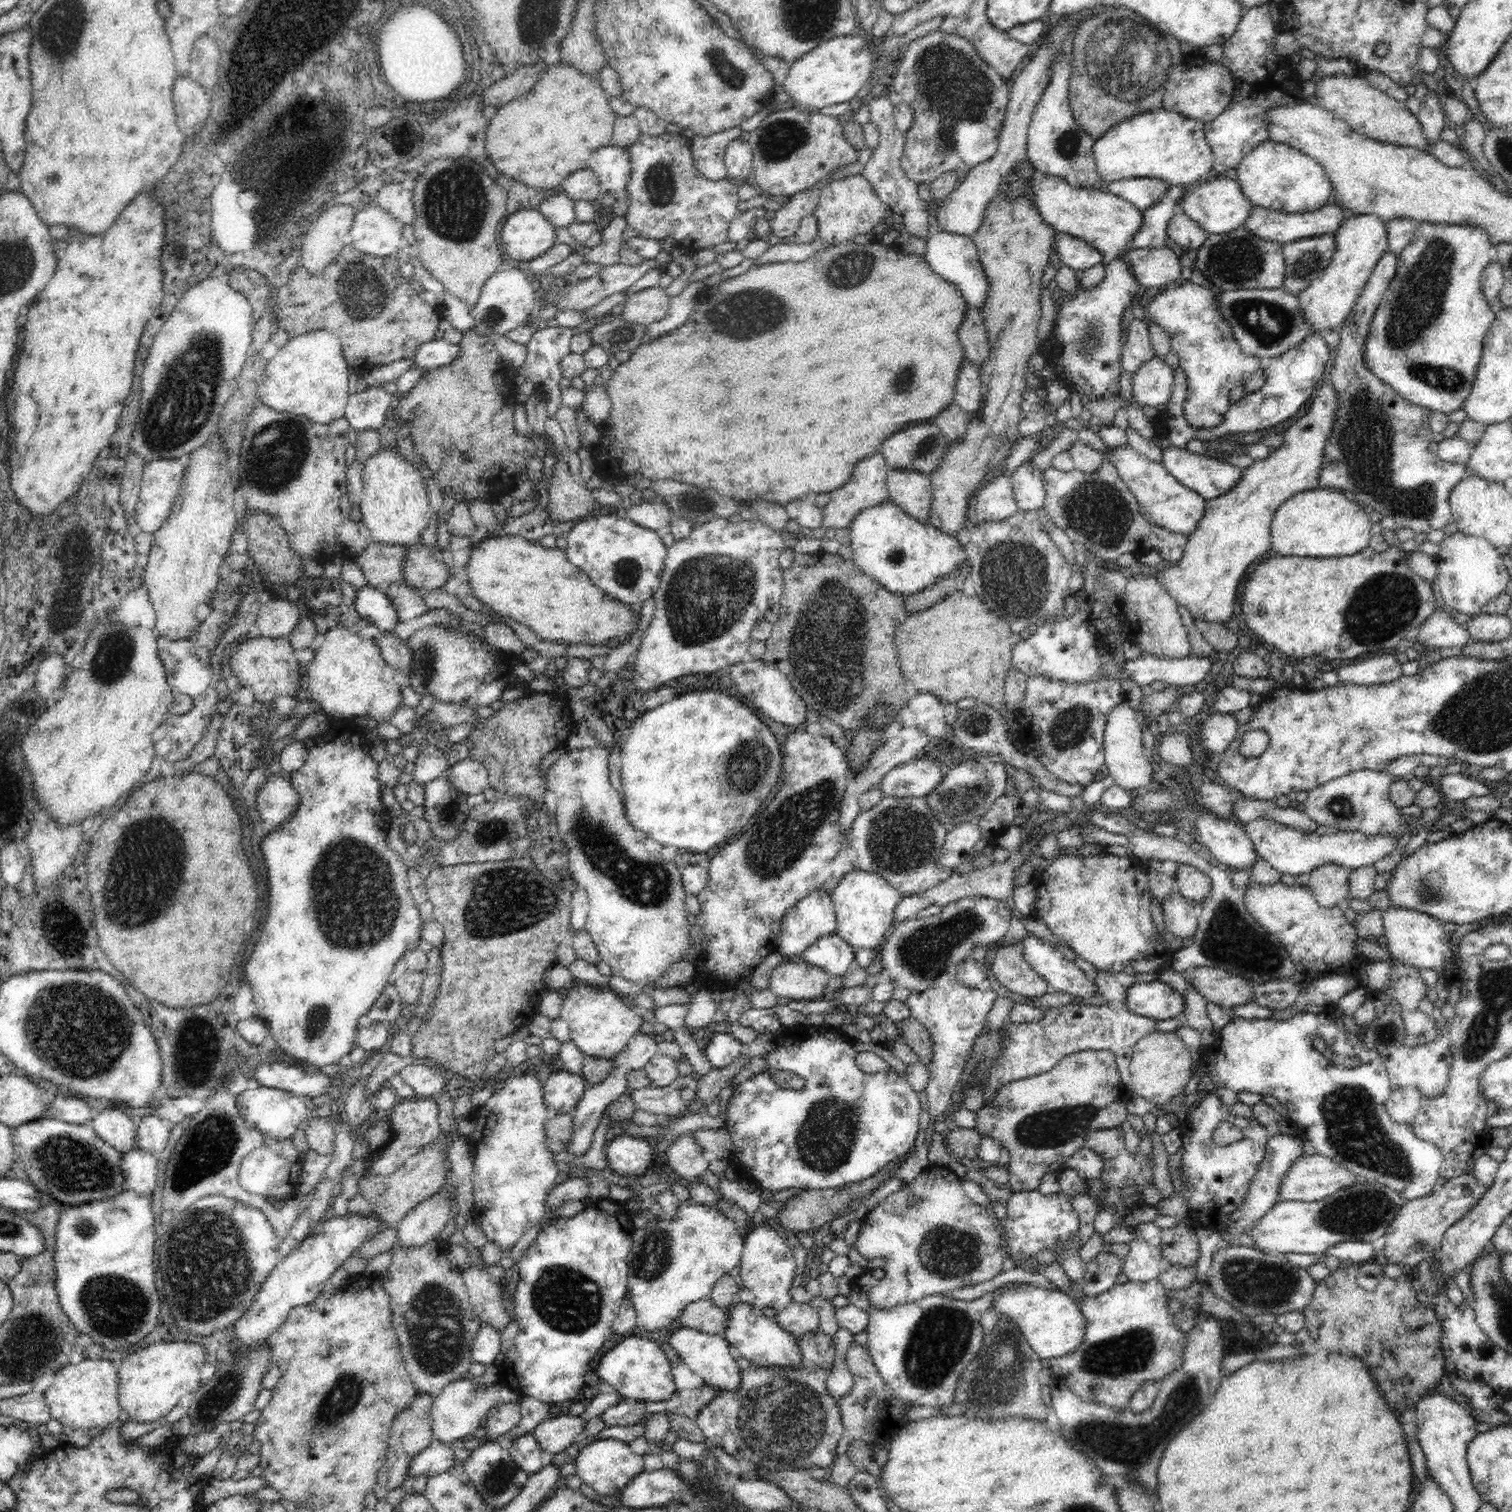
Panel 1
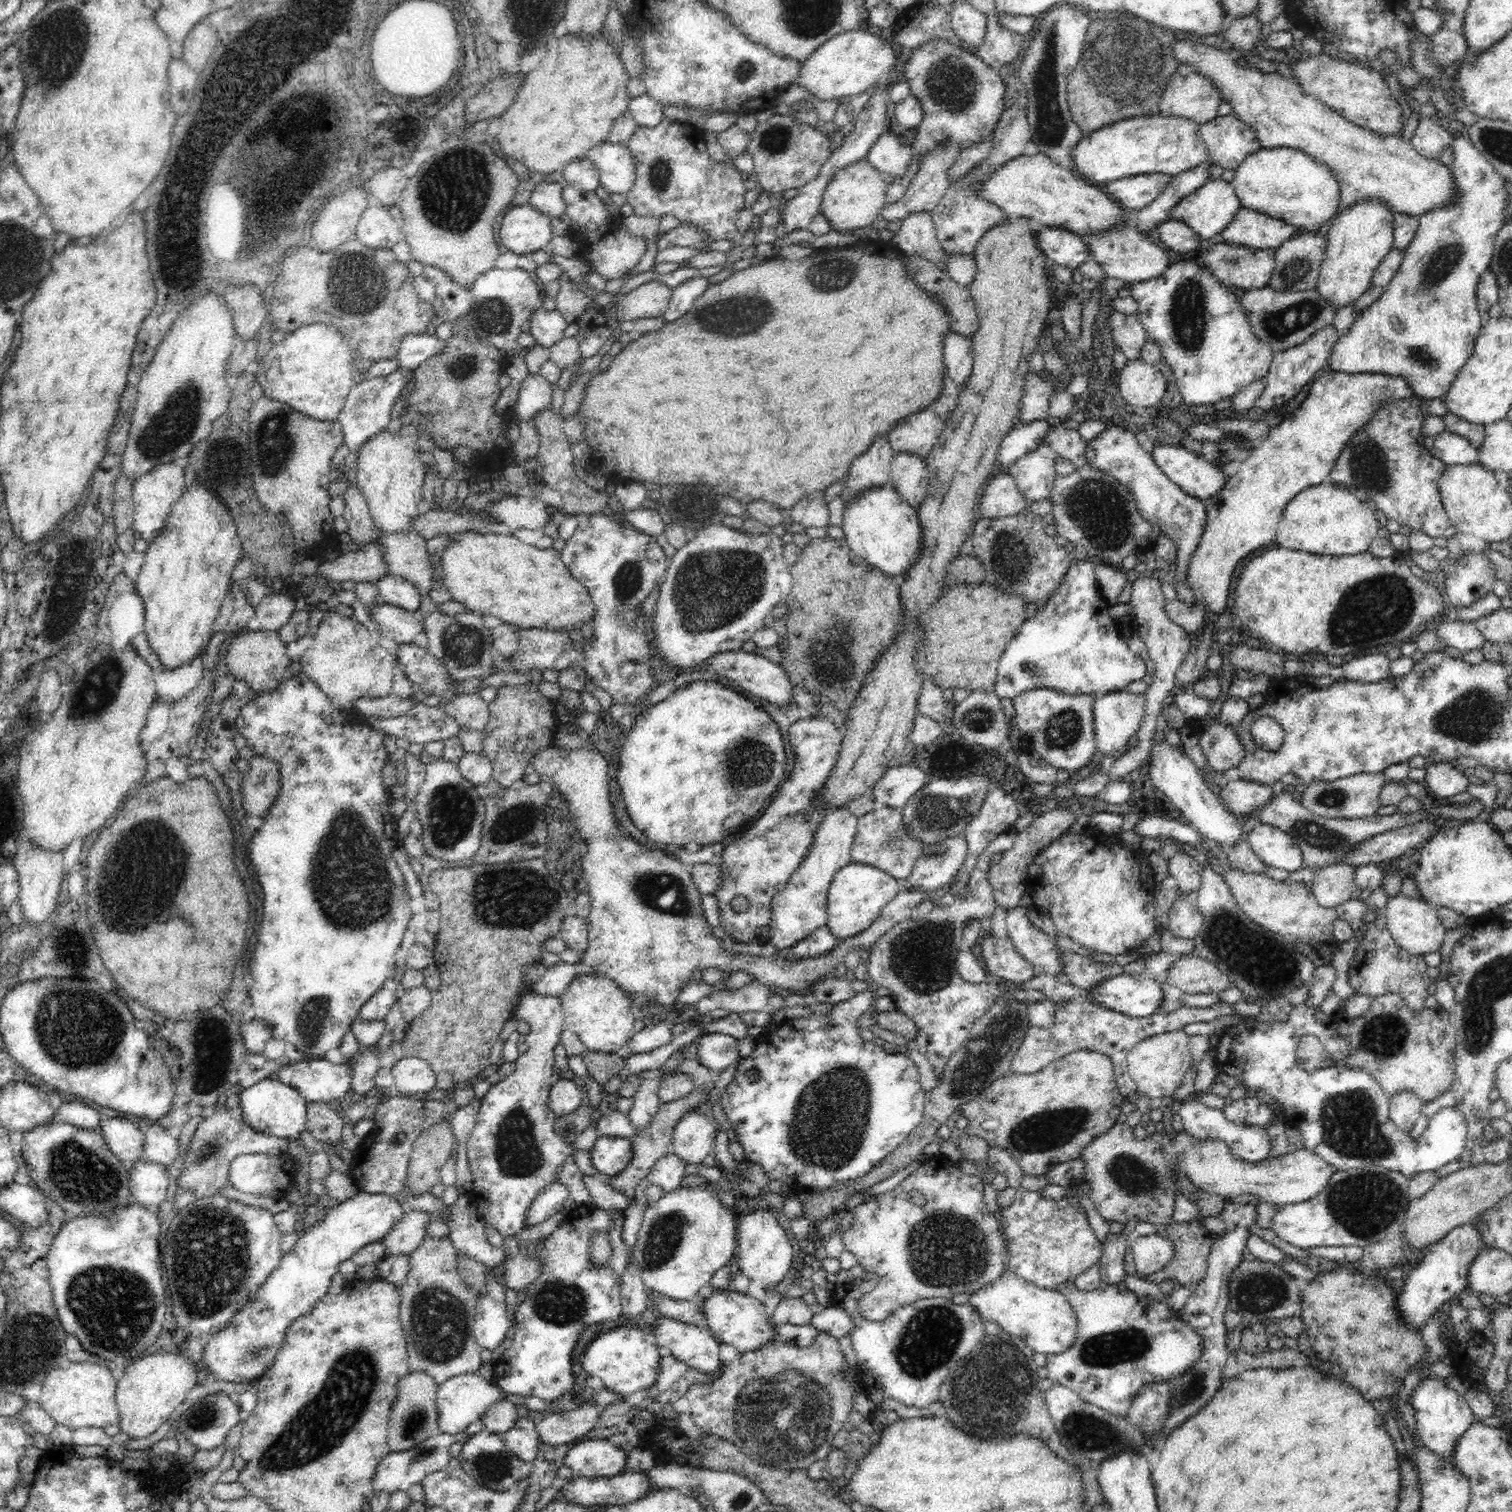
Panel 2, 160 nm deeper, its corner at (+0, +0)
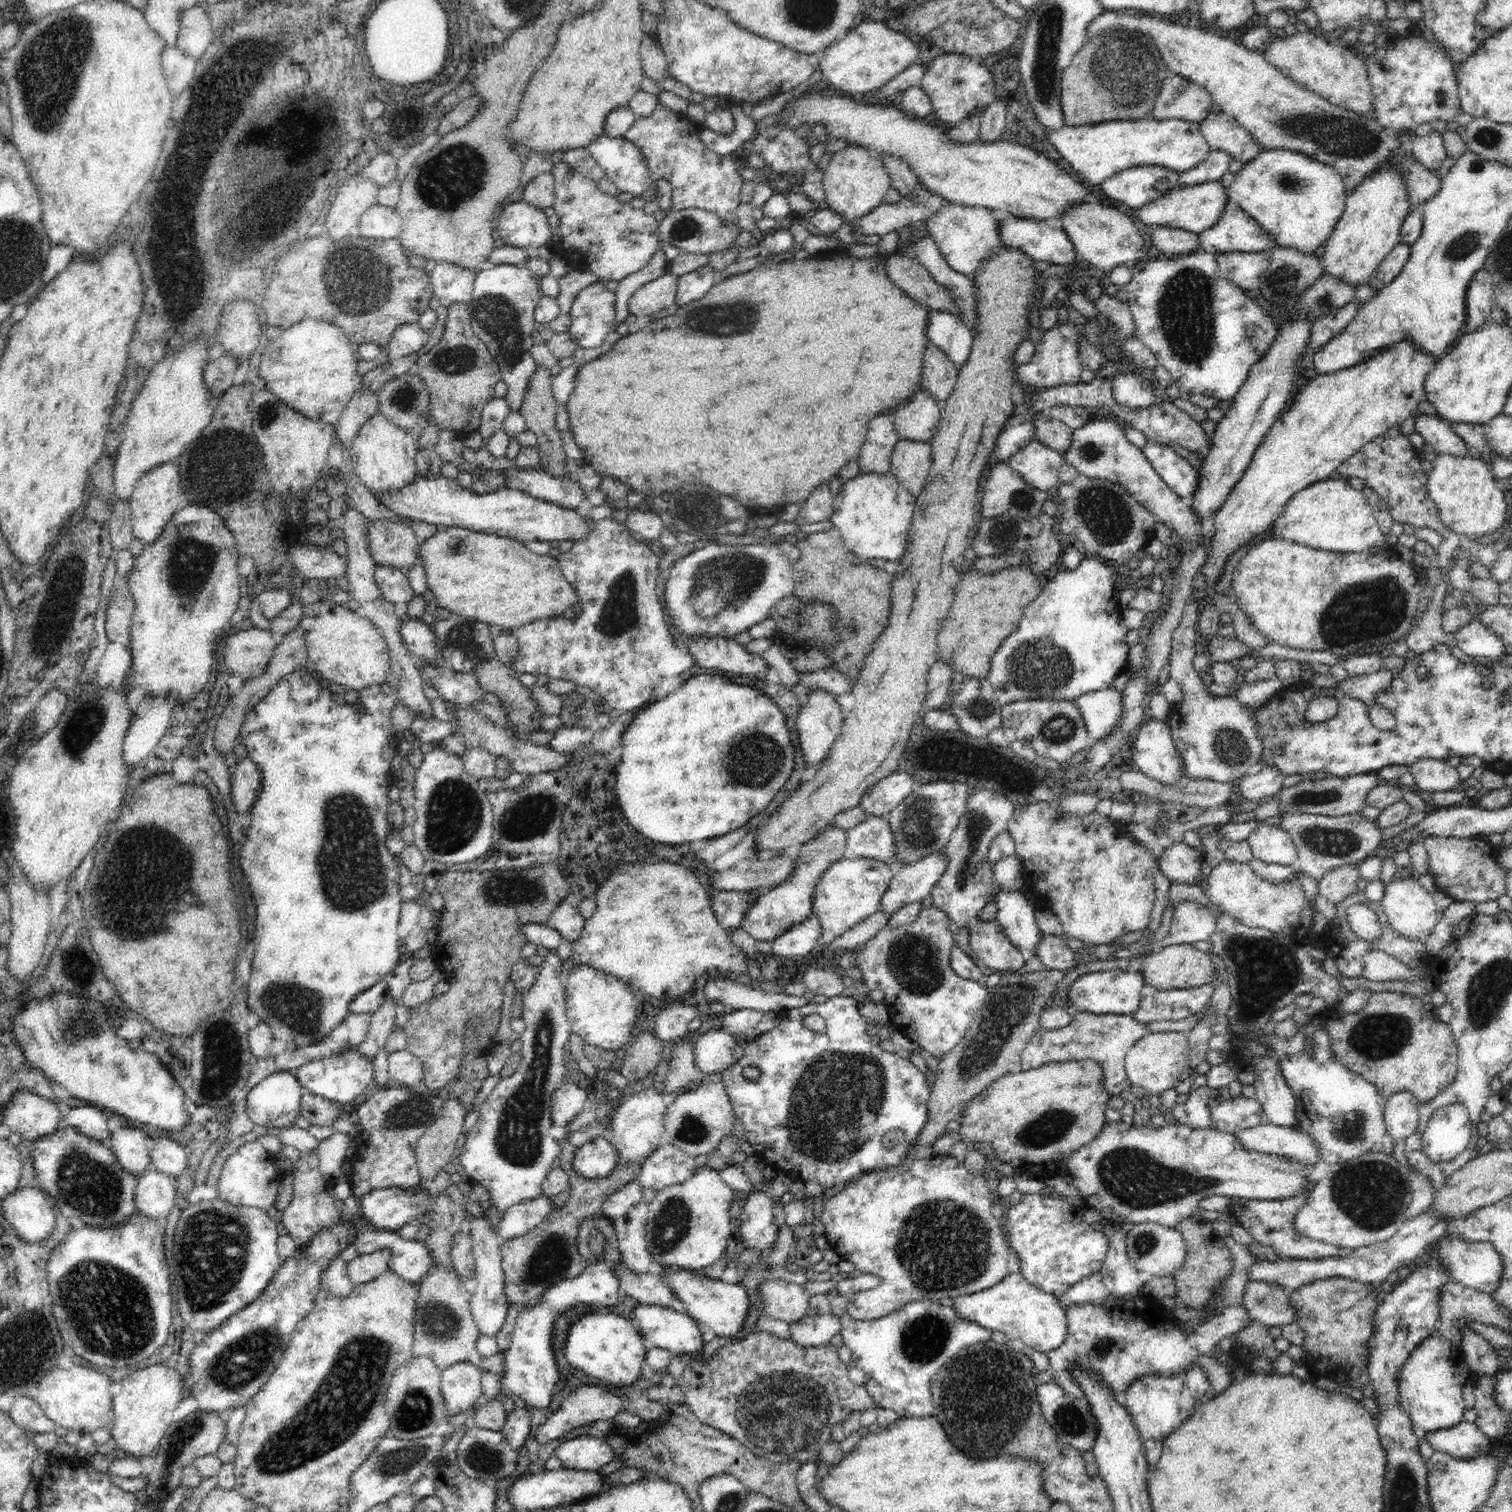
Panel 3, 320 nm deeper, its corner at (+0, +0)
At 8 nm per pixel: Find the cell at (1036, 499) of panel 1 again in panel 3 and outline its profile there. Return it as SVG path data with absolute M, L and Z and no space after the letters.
M1036 439L1023 446L1007 461L1023 480L1043 492L1059 486L1060 466L1065 462L1061 452L1048 448Z

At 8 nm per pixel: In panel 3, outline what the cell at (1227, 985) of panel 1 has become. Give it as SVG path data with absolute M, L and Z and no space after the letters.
M1173 944L1151 952L1142 959L1142 977L1147 986L1161 990L1194 989L1214 982L1215 968L1208 952L1204 952L1189 944Z

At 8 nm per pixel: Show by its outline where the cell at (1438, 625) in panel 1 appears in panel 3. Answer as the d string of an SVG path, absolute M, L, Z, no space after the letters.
M1472 621L1460 628L1453 636L1457 646L1462 650L1464 658L1474 660L1476 656L1484 656L1498 661L1504 654L1506 644L1494 632L1480 621Z

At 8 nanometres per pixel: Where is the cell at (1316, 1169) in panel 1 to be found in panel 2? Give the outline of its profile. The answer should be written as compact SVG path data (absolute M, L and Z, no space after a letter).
M1114 1123L1104 1134L1091 1140L1079 1156L1084 1163L1084 1172L1079 1178L1080 1182L1076 1188L1090 1198L1102 1218L1108 1222L1114 1221L1125 1225L1132 1216L1136 1216L1138 1221L1149 1222L1155 1224L1157 1228L1161 1228L1162 1231L1166 1230L1167 1225L1172 1223L1174 1204L1176 1204L1178 1190L1180 1191L1174 1172L1184 1174L1184 1177L1188 1178L1196 1188L1210 1192L1210 1194L1218 1194L1227 1201L1236 1196L1251 1194L1265 1203L1272 1202L1284 1206L1298 1204L1319 1195L1328 1184L1332 1173L1338 1171L1320 1155L1304 1148L1293 1148L1284 1156L1268 1157L1252 1163L1252 1161L1244 1161L1240 1157L1232 1155L1232 1151L1228 1150L1228 1145L1220 1139L1196 1139L1188 1135L1185 1130L1176 1131L1171 1138L1163 1130L1138 1140L1138 1138L1134 1138L1132 1132L1133 1129L1130 1129L1127 1123Z

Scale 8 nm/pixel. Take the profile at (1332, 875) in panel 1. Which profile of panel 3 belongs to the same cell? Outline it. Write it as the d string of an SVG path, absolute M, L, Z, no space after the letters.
M1355 864L1328 871L1317 884L1318 896L1330 901L1330 903L1338 904L1357 891L1358 878L1360 878L1360 873Z

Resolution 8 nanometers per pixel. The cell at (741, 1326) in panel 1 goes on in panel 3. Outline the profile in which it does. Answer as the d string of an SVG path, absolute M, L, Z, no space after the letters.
M661 1267L658 1275L672 1289L677 1300L685 1306L685 1312L697 1323L702 1326L707 1325L718 1336L740 1338L735 1335L741 1330L745 1316L750 1310L750 1300L744 1287L740 1284L728 1284L721 1279L713 1279L708 1275L700 1275L696 1271L684 1268Z

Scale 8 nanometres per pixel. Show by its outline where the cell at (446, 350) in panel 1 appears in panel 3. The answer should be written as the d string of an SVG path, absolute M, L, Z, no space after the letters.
M416 323L398 326L387 344L388 358L402 359L410 353L420 350L428 342L429 334Z

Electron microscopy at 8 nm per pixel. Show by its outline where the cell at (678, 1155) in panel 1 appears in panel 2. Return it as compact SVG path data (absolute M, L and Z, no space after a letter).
M688 1112L673 1130L670 1151L686 1164L701 1163L712 1154L719 1125L704 1112Z

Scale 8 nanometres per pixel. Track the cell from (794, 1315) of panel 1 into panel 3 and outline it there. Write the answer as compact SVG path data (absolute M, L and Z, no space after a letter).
M769 1277L762 1280L757 1291L764 1303L762 1314L789 1325L806 1316L811 1295L804 1286Z

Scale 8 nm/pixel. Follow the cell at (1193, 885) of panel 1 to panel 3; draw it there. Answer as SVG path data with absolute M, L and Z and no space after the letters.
M1182 841L1165 845L1159 858L1162 874L1178 884L1194 884L1201 874L1202 865L1201 850L1192 848Z

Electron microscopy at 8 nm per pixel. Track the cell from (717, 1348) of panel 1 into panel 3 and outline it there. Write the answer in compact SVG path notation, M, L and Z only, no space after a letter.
M651 1304L636 1306L633 1313L646 1347L662 1347L671 1353L682 1354L702 1352L704 1340L700 1324L688 1313Z

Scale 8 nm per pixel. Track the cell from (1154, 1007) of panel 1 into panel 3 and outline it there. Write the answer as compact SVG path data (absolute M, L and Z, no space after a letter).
M1109 967L1092 974L1078 976L1068 989L1068 1007L1078 1012L1091 1014L1131 1015L1138 1010L1142 988L1146 986L1140 973L1125 973L1121 969Z

